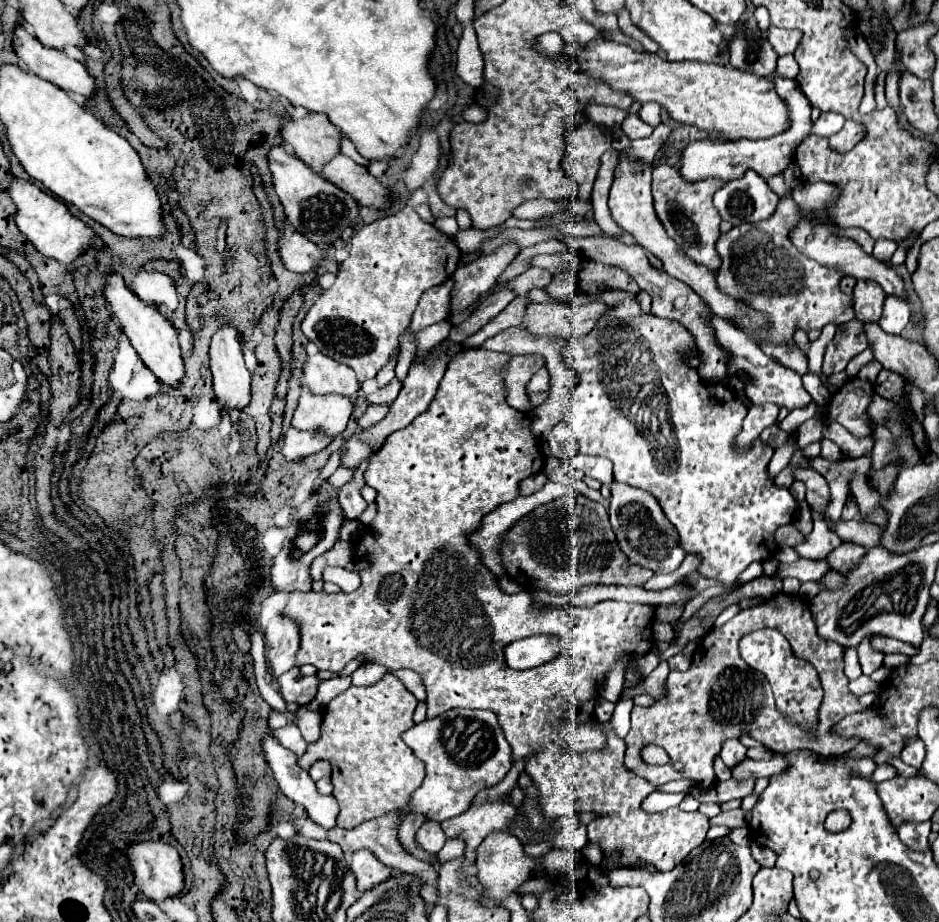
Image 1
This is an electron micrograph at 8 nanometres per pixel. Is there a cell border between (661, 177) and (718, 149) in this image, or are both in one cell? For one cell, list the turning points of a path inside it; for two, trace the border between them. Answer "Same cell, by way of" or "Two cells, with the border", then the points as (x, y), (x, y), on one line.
Two cells, with the border (677, 166), (680, 169), (681, 175), (690, 182), (720, 179), (725, 183)

